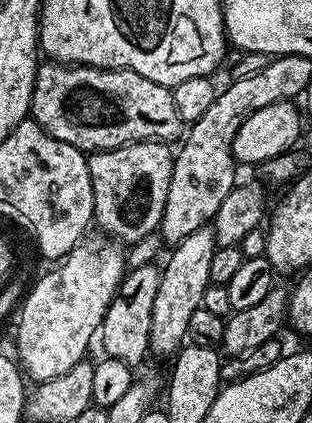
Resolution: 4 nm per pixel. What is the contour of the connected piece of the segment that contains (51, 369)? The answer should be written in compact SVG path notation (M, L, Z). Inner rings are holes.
M92 237L83 239L58 268L33 283L19 307L16 358L25 375L35 383L62 376L87 357L90 342L126 275L125 253L105 237Z

